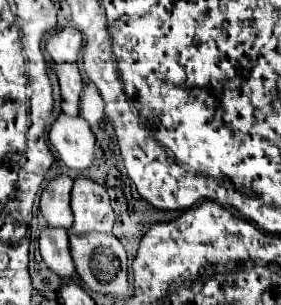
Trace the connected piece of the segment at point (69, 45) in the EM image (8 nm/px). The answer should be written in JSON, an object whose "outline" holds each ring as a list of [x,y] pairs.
{"outline":[[[63,28],[47,40],[47,52],[57,64],[77,64],[79,52],[83,48],[81,32],[75,28]]]}

